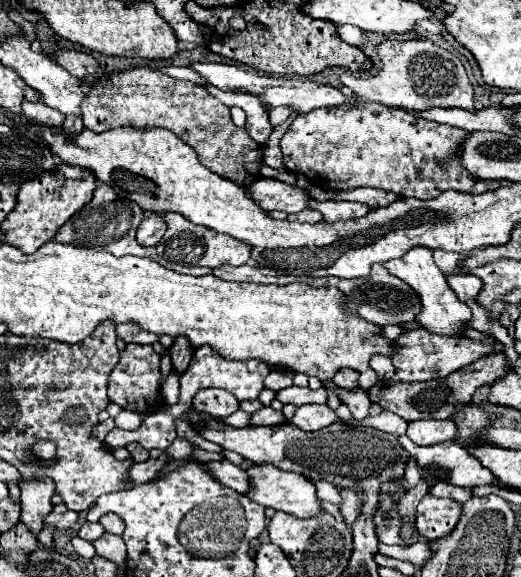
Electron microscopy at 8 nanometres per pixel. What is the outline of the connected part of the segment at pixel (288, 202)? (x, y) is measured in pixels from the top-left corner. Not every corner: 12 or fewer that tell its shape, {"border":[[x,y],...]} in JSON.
{"border":[[258,178],[248,188],[266,212],[296,214],[312,196],[274,178]]}

